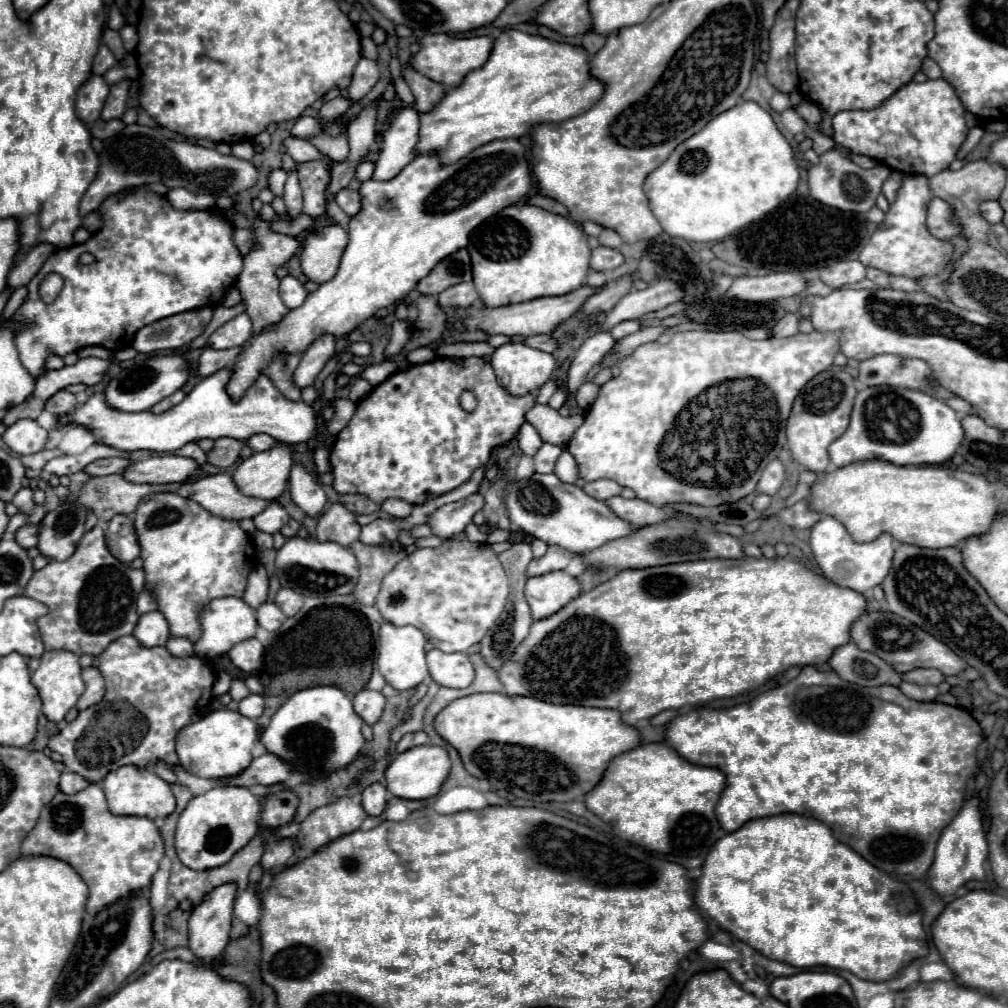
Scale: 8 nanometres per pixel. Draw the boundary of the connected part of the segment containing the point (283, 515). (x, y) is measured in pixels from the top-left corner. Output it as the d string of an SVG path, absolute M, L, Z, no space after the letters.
M272 501L268 503L268 507L254 517L254 525L258 527L258 531L264 531L264 533L276 533L280 531L282 525L288 523L288 513L286 509L278 503L278 501Z

